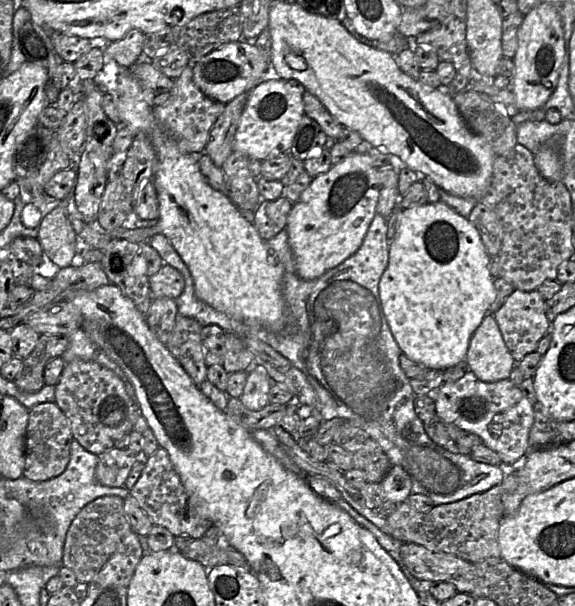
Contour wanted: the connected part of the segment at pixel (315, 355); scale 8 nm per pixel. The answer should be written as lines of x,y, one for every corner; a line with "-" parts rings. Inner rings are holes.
379,213
375,214
360,248
352,256
321,277
310,281
301,279
296,273
286,229
266,241
268,248
284,268
282,295
285,302
285,326
278,332
271,331
256,321
235,320
199,300
195,295
194,281
189,268
167,237
162,233
155,234
148,240
148,244
157,251
164,264
178,270
184,278
184,290
175,300
179,316
193,318
203,327
216,325
226,333
239,337
256,337
288,359
313,386
318,398
317,406
324,421
334,417
342,418
369,434
383,449
391,464
401,466
409,475
411,494
428,496
437,506
485,492
504,479
507,473
504,466
476,462
469,455
451,453
434,443
425,432
424,423
415,413
416,395
409,378
400,366
399,357
402,352
389,329
379,296
379,281
388,265
390,246
387,238
387,219

